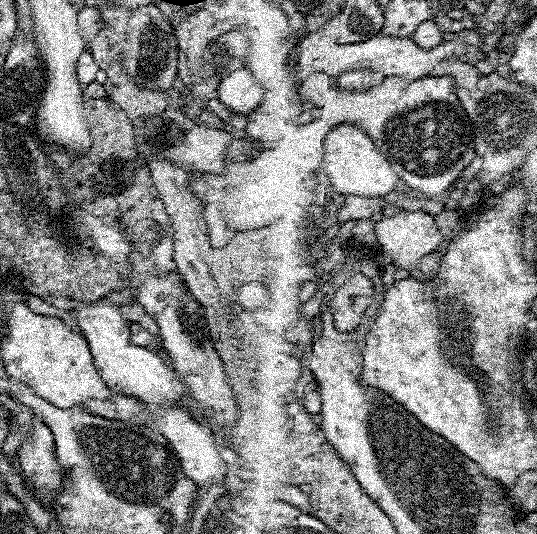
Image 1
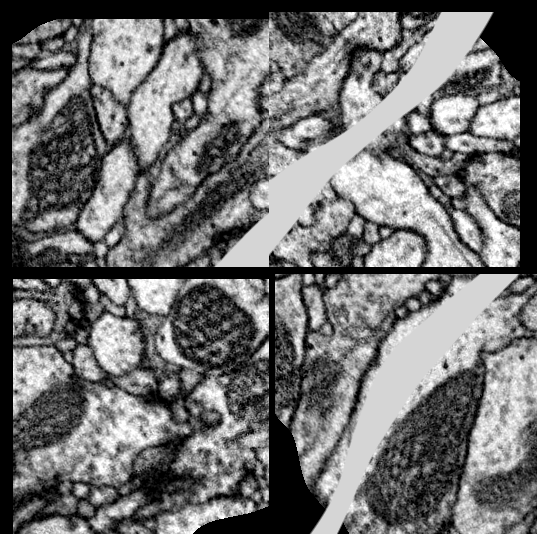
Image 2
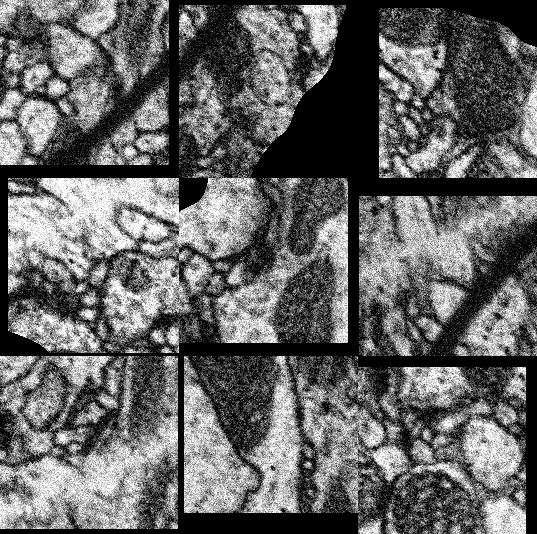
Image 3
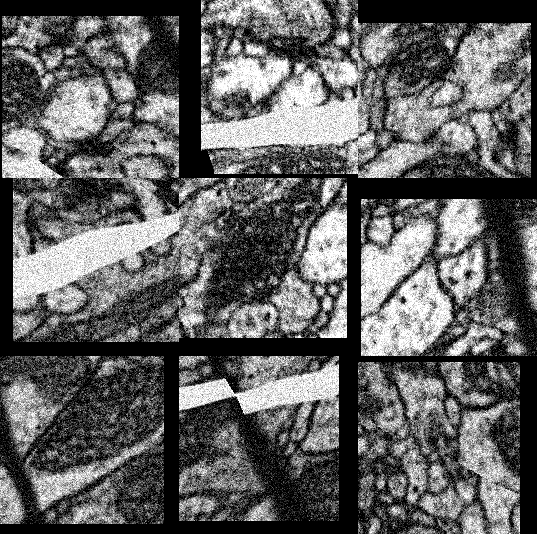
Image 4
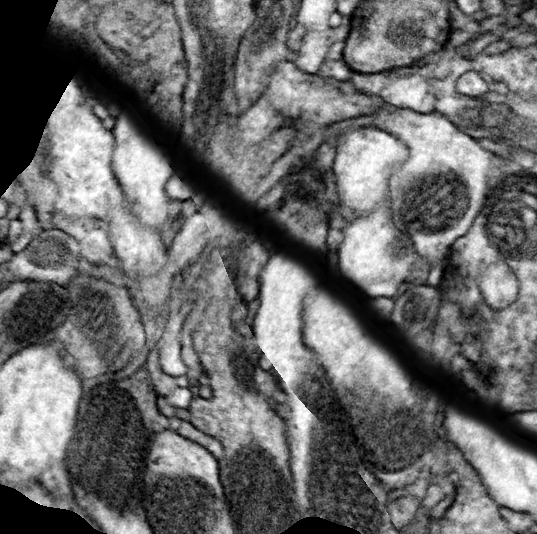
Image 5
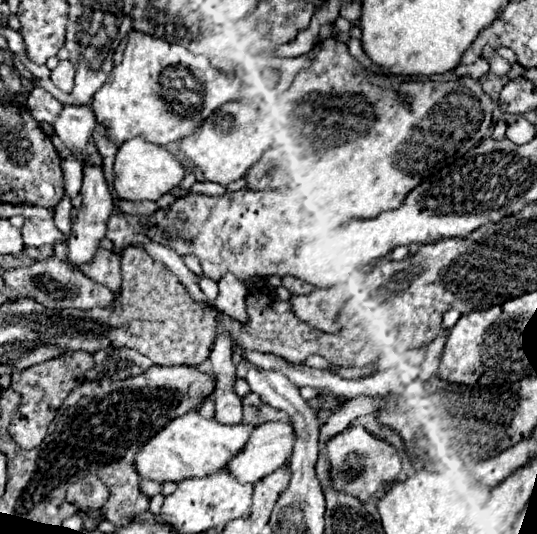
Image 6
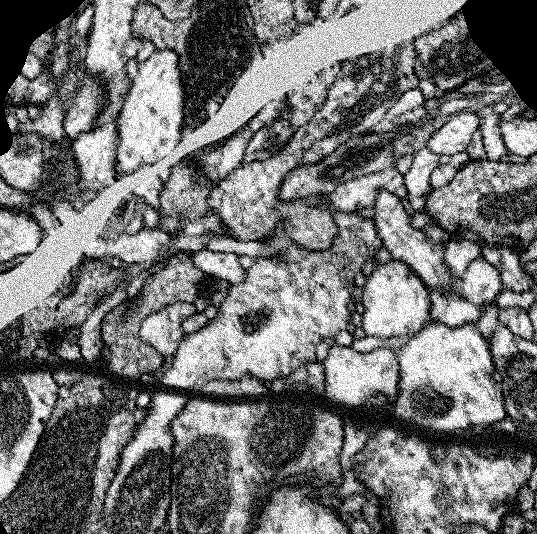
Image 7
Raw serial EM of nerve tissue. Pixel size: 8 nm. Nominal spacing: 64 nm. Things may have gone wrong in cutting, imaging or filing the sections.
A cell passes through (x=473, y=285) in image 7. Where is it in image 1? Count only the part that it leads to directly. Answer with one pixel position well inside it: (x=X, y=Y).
(x=358, y=80)

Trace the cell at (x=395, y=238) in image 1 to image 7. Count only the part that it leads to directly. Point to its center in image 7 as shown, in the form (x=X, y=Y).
(x=350, y=375)

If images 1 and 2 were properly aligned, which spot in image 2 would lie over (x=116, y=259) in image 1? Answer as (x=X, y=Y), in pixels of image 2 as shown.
(x=245, y=60)

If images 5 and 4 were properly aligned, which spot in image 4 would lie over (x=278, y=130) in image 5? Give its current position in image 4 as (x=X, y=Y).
(x=43, y=236)

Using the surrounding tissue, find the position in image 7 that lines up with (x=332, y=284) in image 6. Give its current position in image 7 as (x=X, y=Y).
(x=179, y=350)

